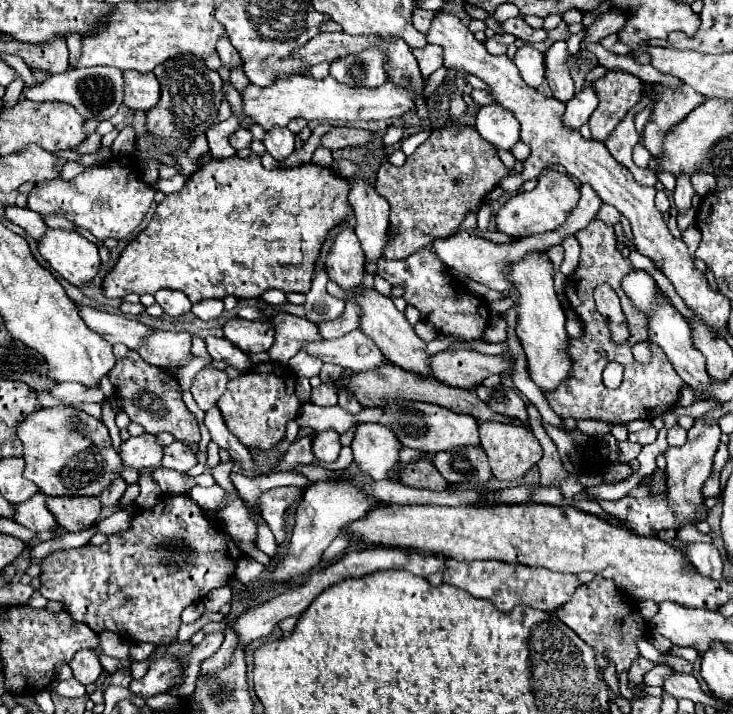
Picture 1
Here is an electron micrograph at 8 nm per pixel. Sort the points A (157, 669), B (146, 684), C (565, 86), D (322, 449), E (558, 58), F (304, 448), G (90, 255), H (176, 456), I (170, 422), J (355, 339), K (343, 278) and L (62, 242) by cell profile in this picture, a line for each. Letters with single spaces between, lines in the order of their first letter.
A B
C E
D
F
G L
H
I
J
K

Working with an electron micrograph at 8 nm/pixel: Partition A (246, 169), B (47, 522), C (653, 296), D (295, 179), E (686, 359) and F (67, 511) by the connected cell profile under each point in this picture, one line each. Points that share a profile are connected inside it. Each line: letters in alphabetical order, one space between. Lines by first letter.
A D
B
C E
F

